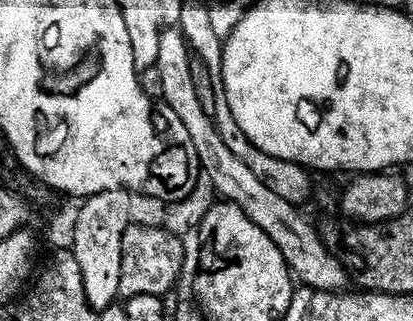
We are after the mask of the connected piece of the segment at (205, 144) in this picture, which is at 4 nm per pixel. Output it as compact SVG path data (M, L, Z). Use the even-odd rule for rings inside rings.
M166 27L159 39L159 59L156 69L163 75L163 95L161 101L179 115L183 127L187 127L187 135L191 135L191 143L195 143L197 161L200 163L204 176L218 194L221 193L226 202L237 205L255 223L255 227L262 229L279 247L285 262L289 264L289 271L294 278L306 289L318 289L324 293L339 293L348 290L351 278L348 271L337 257L329 252L329 248L321 241L321 234L305 222L302 210L292 205L287 199L279 199L275 191L269 190L235 155L231 155L227 143L219 139L219 131L213 123L213 118L203 111L203 103L199 103L199 94L195 92L195 79L191 79L195 57L191 52L189 41L180 28Z

